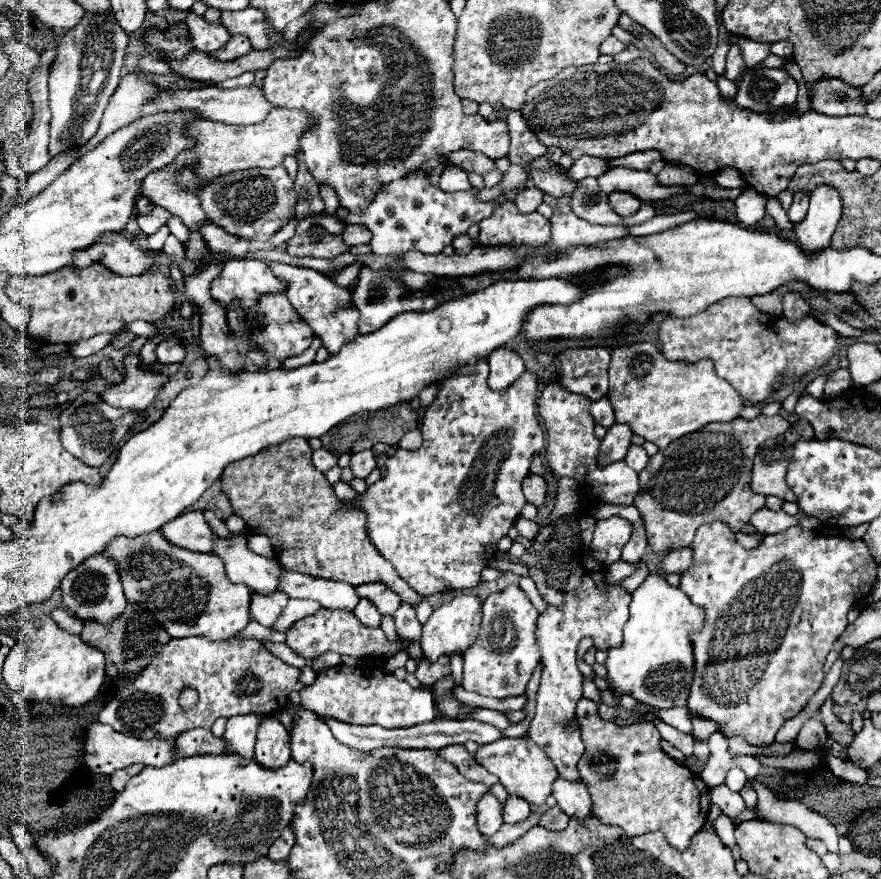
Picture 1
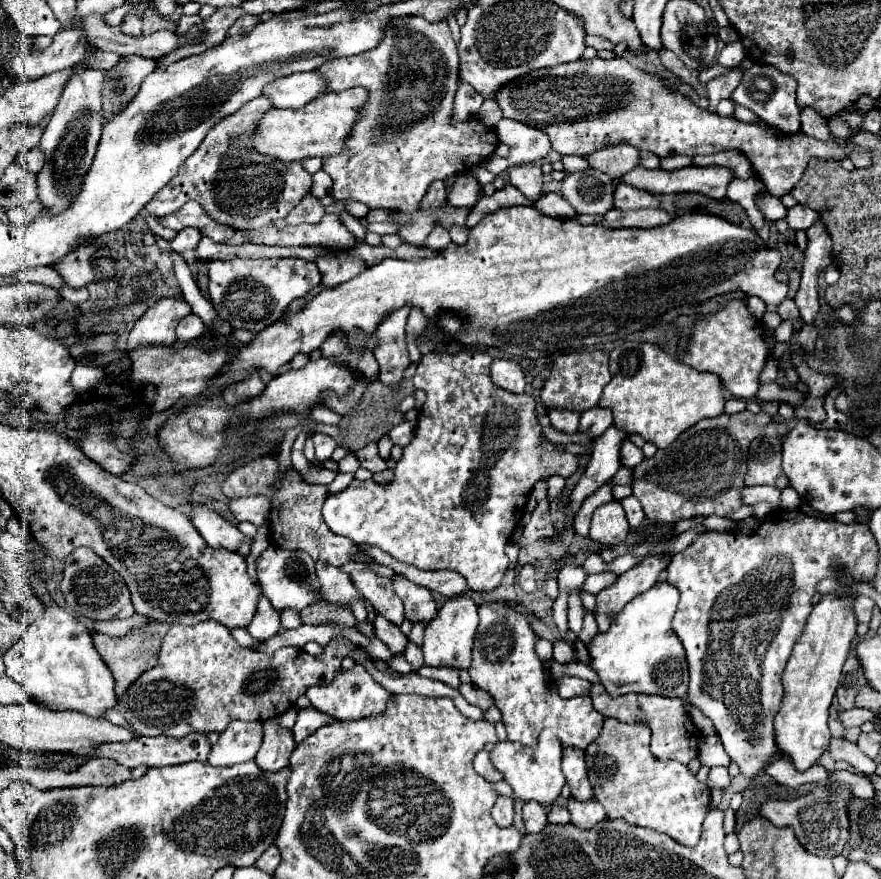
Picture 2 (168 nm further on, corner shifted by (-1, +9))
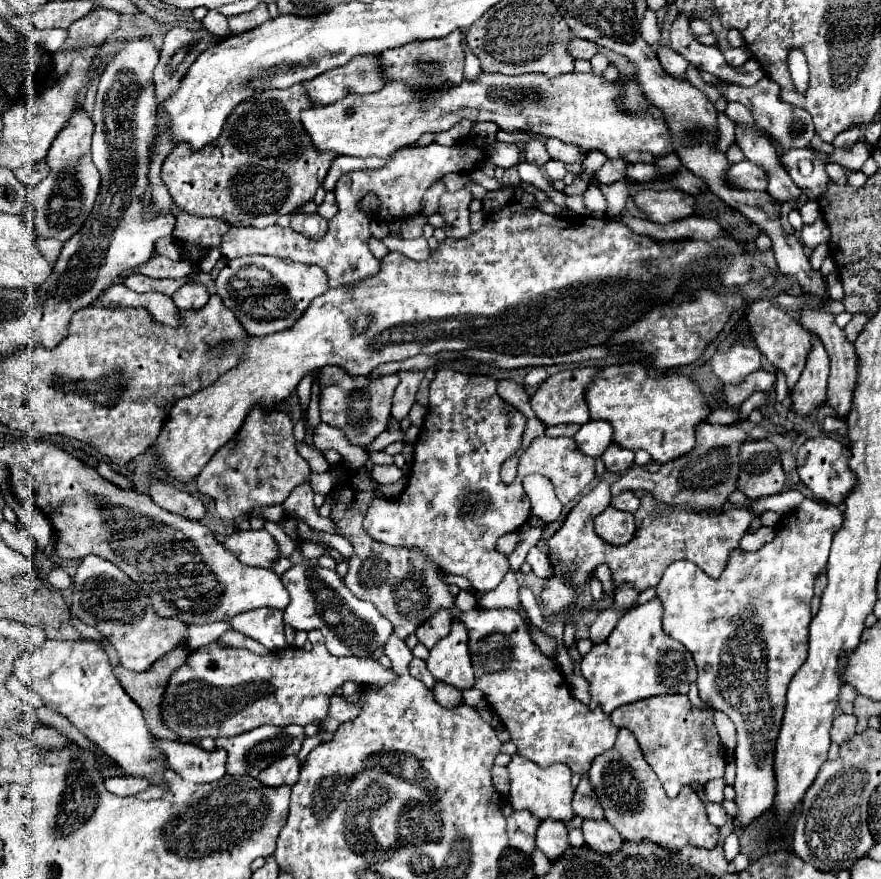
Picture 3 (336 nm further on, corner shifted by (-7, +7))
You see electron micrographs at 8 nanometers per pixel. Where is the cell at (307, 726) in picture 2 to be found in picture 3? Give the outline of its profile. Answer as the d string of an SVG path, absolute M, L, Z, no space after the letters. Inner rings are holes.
M262 725L258 729L252 729L248 733L242 733L238 737L220 737L216 739L216 747L222 747L228 751L228 775L250 775L250 777L258 777L258 773L262 769L266 769L272 761L298 753L302 743L304 743L306 735L304 735L304 727L298 725L290 725L286 729L274 727L274 725Z

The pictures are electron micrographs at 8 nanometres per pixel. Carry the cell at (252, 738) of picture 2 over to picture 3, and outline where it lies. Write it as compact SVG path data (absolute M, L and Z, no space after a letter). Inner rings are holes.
M154 737L154 747L162 749L168 757L170 769L194 783L212 783L226 775L226 753L222 749L206 751L196 743L162 741Z

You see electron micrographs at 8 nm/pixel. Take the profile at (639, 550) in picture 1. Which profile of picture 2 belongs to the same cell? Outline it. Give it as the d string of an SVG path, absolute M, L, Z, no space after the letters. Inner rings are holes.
M630 495L630 497L622 499L620 505L622 505L624 511L626 511L626 517L628 517L630 527L632 527L632 529L638 529L638 527L642 525L642 521L644 521L644 513L642 513L640 501L638 501L634 495Z

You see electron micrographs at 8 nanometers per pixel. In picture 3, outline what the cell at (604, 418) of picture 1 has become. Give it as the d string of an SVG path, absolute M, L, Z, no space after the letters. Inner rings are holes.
M588 421L586 425L580 427L574 441L582 453L590 457L600 457L612 443L610 441L612 433L614 431L610 429L610 425L606 425L606 421Z

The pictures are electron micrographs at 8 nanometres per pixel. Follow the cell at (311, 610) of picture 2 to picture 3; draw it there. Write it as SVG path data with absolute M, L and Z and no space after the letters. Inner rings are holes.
M310 633L308 635L310 637L310 641L312 641L312 651L304 651L304 649L296 649L296 647L284 647L284 649L280 649L280 651L274 651L274 653L268 653L268 655L256 655L256 653L252 653L252 651L248 651L248 649L242 649L242 647L224 647L224 645L220 645L218 641L212 641L212 643L208 643L208 645L204 645L204 647L198 647L196 651L192 651L190 653L190 657L186 659L186 663L182 665L182 667L178 667L172 675L170 675L170 681L168 681L168 685L166 685L166 689L164 689L164 695L162 695L162 701L160 701L160 713L162 713L162 723L174 733L174 735L178 735L178 739L182 739L182 741L192 741L192 743L198 743L198 741L202 741L204 737L214 737L214 739L218 739L218 737L234 737L234 735L238 735L238 733L246 733L246 731L250 731L250 729L256 729L258 725L278 725L278 727L286 727L286 725L308 725L308 723L312 723L312 721L322 721L324 717L326 717L326 711L328 711L328 701L330 701L330 697L334 695L334 691L344 683L344 681L358 681L358 683L376 683L376 685L386 685L386 683L390 683L390 681L394 681L394 677L396 677L396 673L392 671L392 669L384 669L376 659L372 659L372 657L334 657L328 649L326 649L326 643L322 641L322 633L320 635L316 635L316 633Z

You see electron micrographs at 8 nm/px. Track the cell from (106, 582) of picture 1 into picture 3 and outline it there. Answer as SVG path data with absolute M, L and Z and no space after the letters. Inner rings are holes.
M98 555L80 559L70 609L82 623L96 627L116 647L120 663L132 671L146 671L156 659L186 641L186 625L182 621L154 615L146 593L142 597L142 589L122 569Z

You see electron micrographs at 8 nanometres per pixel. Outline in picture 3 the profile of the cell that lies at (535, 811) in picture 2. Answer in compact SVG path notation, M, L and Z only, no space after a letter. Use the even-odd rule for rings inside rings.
M540 821L536 833L536 847L546 857L556 859L568 847L568 831L562 821Z

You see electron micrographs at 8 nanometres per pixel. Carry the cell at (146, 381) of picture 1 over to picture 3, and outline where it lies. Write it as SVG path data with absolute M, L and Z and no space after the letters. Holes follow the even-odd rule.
M186 283L182 285L174 295L174 305L180 309L180 311L198 311L206 305L208 301L208 291L202 287L202 285L194 285L194 283Z

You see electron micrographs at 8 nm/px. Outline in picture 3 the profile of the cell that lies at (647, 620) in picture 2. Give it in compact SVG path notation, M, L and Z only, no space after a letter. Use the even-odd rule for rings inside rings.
M658 597L626 611L606 641L594 643L582 657L580 671L590 681L590 707L602 705L604 713L654 695L686 695L690 683L696 681L696 665L688 649L662 631L662 603Z

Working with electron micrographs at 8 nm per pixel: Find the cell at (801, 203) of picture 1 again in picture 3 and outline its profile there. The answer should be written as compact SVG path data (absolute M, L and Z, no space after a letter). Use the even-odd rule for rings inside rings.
M816 219L812 225L804 225L800 231L800 241L810 249L814 249L820 243L828 243L828 239L830 239L830 231L824 219Z

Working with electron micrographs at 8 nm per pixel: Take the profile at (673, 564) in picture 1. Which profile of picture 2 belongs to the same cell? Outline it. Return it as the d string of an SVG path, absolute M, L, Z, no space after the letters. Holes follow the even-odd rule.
M648 557L640 565L634 565L630 571L618 575L610 587L602 589L596 595L598 631L602 631L602 633L608 631L610 623L624 609L624 605L628 601L632 601L636 595L640 595L642 591L650 589L656 583L658 573L662 569L666 569L666 565L668 565L668 559Z

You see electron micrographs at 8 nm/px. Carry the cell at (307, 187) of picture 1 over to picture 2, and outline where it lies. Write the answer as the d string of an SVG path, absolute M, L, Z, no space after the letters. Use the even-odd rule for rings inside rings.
M306 195L286 217L286 223L290 225L298 225L298 223L320 223L320 219L324 217L324 205L314 197L314 195Z

